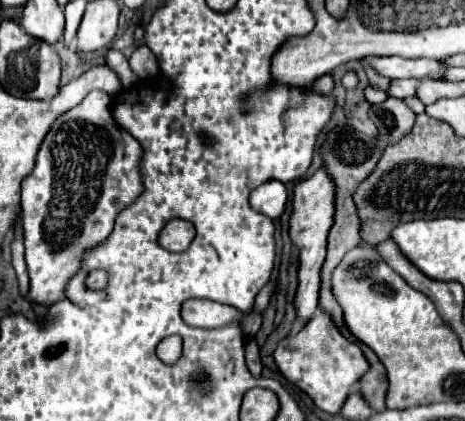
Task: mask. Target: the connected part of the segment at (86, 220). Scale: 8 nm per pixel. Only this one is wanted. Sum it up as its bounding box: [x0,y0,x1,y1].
[21,91,141,309]

